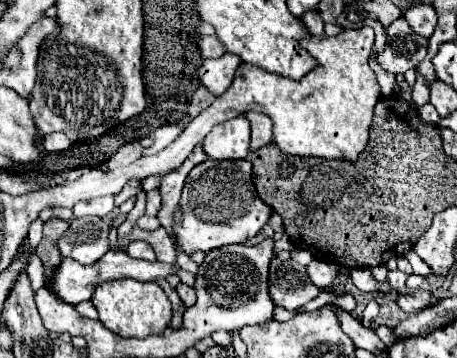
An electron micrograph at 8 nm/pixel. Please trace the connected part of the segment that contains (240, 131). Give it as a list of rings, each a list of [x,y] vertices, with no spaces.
[[[237,116],[215,126],[203,138],[203,152],[213,160],[241,160],[249,154],[249,122]]]

